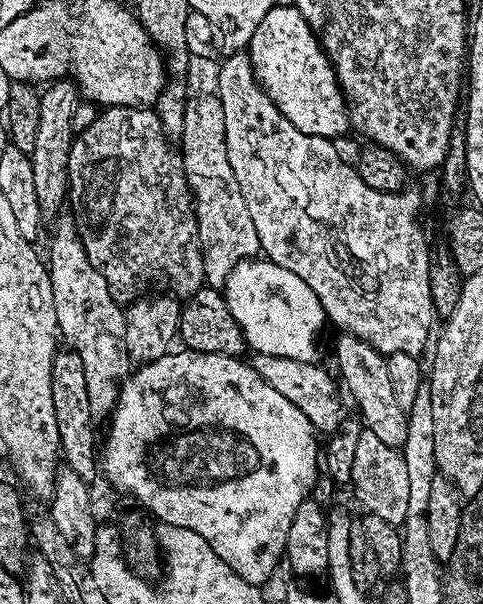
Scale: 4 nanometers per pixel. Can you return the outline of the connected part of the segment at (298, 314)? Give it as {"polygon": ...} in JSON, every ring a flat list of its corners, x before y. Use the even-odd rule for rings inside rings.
{"polygon":[[268,258,245,260,231,270,223,295,235,322,239,322,243,330,246,345,253,348,254,353,262,352,308,364,318,359,317,339,327,328,327,317,315,290,311,290,299,274,283,270,283,266]]}

